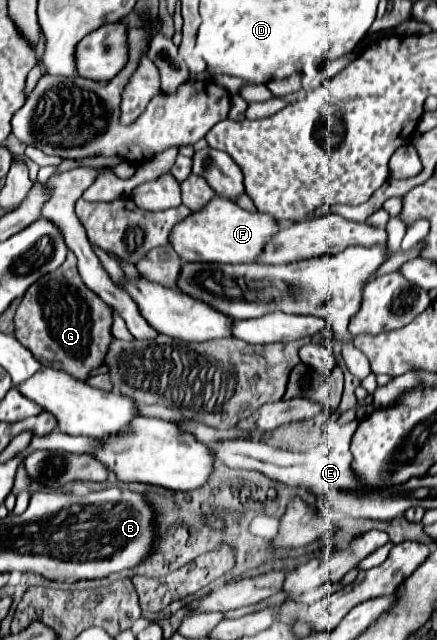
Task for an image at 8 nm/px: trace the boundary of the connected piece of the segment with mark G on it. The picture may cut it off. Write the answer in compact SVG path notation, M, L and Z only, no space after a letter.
M70 252L66 262L34 282L18 310L16 310L16 340L20 340L32 354L48 368L58 368L68 372L78 380L86 380L88 372L98 368L104 360L106 348L112 340L110 336L110 308L100 302L100 298L86 288L76 270L76 256Z

